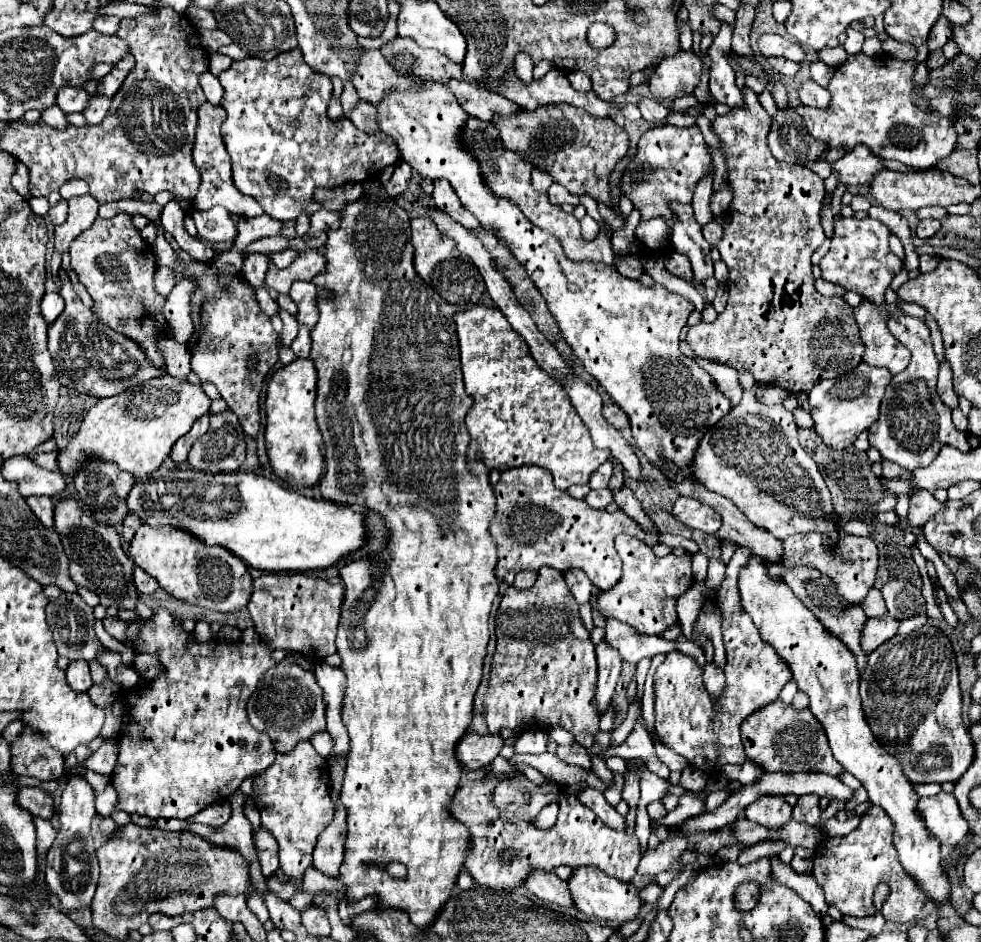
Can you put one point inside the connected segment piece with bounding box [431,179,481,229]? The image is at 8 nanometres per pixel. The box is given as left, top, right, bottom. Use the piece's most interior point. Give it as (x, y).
(445, 198)

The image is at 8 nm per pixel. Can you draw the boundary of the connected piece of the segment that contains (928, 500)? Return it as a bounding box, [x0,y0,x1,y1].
[909,491,945,527]

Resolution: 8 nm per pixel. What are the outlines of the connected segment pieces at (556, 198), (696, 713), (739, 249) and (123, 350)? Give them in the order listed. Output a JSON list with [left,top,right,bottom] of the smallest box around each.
[[547,183,579,207],[655,547,791,777],[687,87,863,395],[47,267,163,399]]

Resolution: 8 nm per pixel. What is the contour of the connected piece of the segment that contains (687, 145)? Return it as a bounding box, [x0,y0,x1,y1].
[619,125,711,231]

